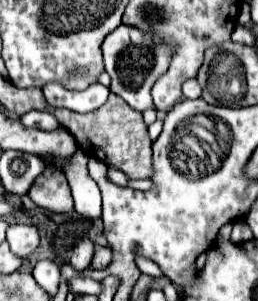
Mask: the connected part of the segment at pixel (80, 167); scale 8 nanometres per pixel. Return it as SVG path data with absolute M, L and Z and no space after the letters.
M78 149L70 163L62 165L62 171L70 183L72 197L74 197L74 209L90 219L98 219L102 215L102 201L100 201L100 189L96 181L88 173L88 161L90 157Z

